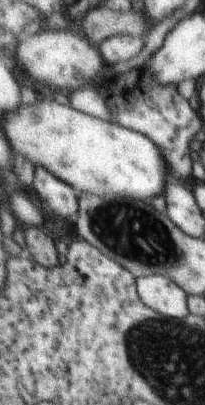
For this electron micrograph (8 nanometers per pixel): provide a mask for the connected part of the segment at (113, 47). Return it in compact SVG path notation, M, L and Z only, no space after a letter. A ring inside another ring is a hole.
M114 35L97 42L99 51L106 61L107 66L128 62L136 58L144 48L145 38L132 35Z

